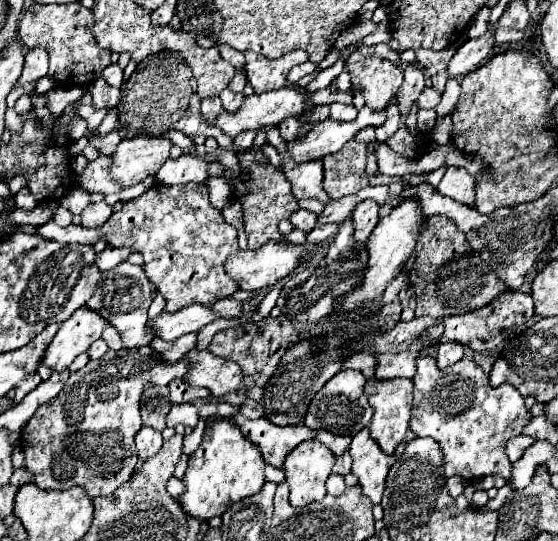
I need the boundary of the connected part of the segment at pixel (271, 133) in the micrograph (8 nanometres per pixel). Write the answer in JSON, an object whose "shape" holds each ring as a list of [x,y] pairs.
{"shape":[[[266,128],[268,130],[268,144],[274,146],[280,152],[284,176],[292,184],[292,192],[298,200],[302,198],[316,198],[324,204],[330,202],[326,196],[326,190],[322,188],[322,160],[312,160],[304,164],[296,164],[286,150],[286,142],[278,134],[278,128]]]}

